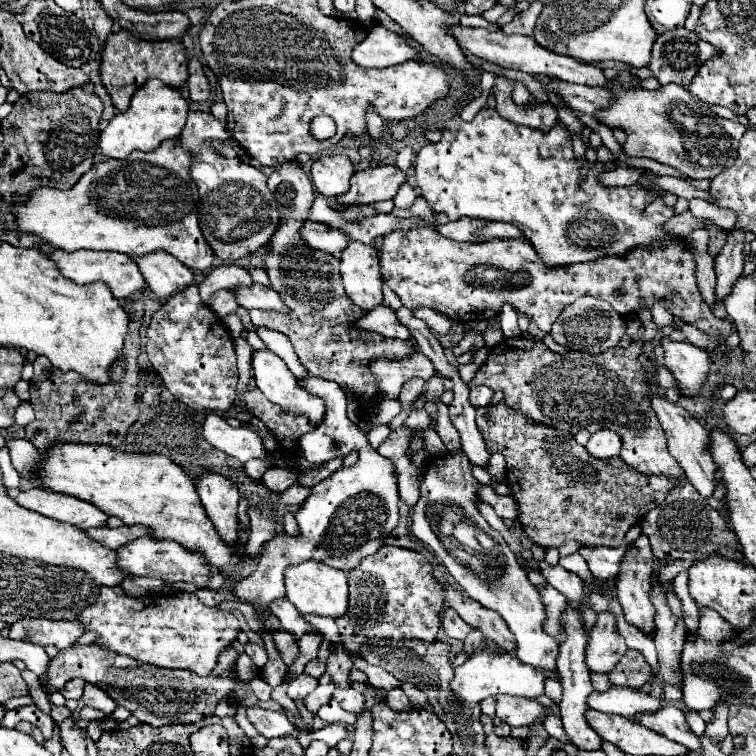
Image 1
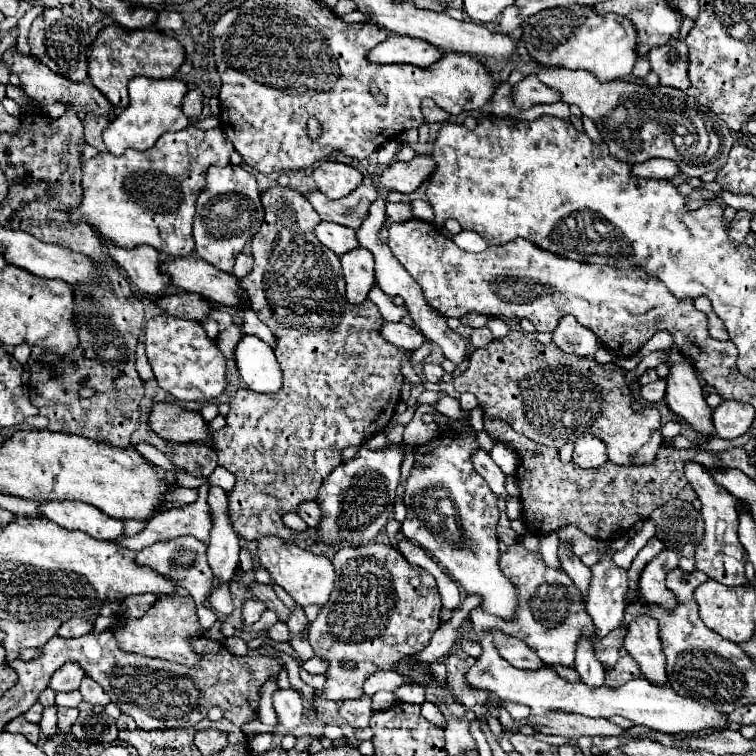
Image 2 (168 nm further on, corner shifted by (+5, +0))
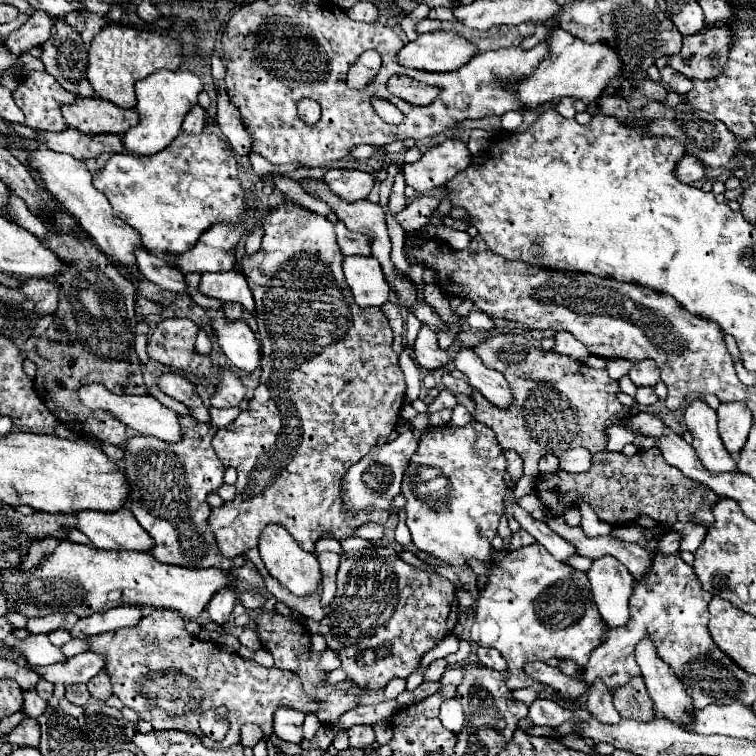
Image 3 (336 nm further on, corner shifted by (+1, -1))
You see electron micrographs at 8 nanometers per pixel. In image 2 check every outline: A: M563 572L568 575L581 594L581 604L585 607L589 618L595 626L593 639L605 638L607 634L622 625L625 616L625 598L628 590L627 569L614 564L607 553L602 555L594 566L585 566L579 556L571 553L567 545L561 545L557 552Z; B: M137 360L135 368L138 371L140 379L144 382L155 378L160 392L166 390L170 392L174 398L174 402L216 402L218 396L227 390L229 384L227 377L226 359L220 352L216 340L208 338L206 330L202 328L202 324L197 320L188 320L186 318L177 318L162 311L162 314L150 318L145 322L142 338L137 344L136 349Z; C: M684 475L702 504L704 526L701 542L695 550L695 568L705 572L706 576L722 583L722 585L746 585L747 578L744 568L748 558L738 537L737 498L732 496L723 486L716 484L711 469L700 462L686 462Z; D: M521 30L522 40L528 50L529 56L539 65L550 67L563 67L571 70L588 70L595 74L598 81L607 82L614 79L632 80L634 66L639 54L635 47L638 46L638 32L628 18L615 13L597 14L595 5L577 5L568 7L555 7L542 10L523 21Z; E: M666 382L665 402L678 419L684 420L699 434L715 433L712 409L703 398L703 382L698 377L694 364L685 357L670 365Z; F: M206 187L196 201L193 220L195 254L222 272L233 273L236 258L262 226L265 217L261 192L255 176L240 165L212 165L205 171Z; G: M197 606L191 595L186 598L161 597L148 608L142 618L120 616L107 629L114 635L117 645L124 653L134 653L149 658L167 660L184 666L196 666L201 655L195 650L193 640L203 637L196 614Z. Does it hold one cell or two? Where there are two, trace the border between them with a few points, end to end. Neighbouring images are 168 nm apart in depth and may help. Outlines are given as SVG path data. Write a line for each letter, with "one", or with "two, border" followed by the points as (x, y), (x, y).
A: two, border (591, 567), (589, 588), (584, 605)
B: two, border (141, 338), (147, 361), (155, 377)
C: one
D: one
E: one
F: one
G: one

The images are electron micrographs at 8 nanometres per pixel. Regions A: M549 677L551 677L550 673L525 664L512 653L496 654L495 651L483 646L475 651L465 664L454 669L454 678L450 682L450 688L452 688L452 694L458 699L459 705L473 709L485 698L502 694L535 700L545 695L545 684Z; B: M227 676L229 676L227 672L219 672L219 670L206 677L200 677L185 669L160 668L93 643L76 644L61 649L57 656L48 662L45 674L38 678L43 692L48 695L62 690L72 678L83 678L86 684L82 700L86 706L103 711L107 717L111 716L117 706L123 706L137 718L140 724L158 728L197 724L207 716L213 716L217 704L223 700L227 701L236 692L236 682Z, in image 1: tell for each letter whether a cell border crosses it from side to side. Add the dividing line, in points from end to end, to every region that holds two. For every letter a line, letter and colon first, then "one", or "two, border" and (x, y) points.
A: one
B: two, border (86, 683), (90, 682), (98, 685), (118, 705)

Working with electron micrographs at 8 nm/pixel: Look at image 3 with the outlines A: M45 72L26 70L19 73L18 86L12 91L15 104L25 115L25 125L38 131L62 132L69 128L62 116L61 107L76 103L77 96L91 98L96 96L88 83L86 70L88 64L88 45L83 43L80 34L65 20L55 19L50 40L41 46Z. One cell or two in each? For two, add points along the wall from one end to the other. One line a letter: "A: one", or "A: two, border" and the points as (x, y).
A: two, border (45, 72), (50, 74), (67, 91), (77, 95)

